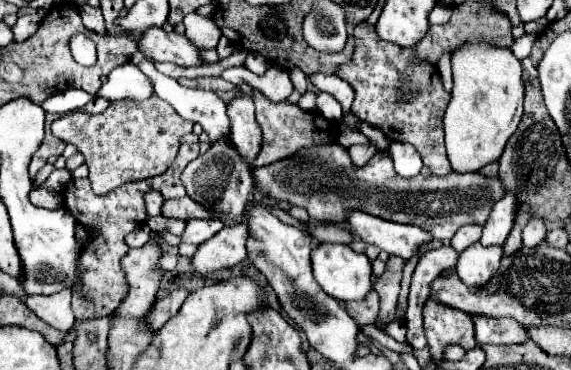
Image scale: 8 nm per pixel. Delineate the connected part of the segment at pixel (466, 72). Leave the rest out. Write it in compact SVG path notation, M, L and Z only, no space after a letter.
M486 41L466 43L452 53L452 75L452 99L444 113L446 151L456 173L474 173L500 159L506 141L522 119L522 61L508 47Z

